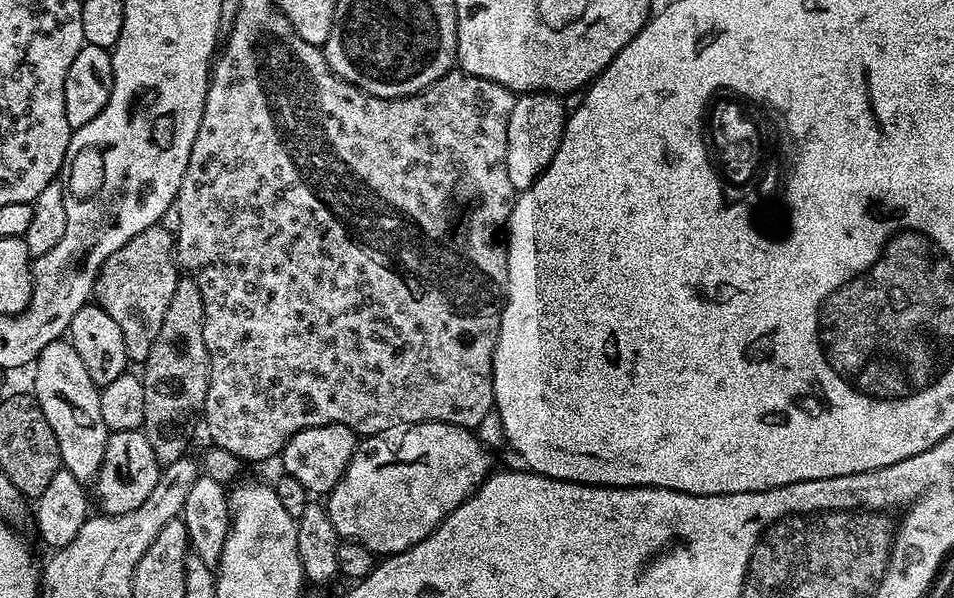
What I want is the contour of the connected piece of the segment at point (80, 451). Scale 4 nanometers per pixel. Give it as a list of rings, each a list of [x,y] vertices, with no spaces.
[[[64,338],[50,342],[37,358],[32,376],[32,388],[54,438],[58,438],[60,463],[74,478],[82,482],[95,481],[106,454],[106,442],[110,435],[106,422],[102,422],[100,388],[90,378],[78,350]]]

